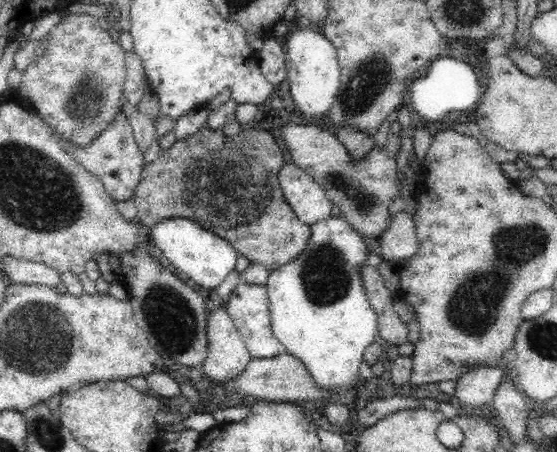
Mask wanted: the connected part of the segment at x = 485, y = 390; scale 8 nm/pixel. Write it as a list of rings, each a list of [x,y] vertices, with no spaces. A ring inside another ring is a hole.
[[[500,362],[498,366],[477,366],[467,370],[456,382],[453,397],[458,405],[481,407],[491,403],[493,395],[501,384],[505,367]]]

